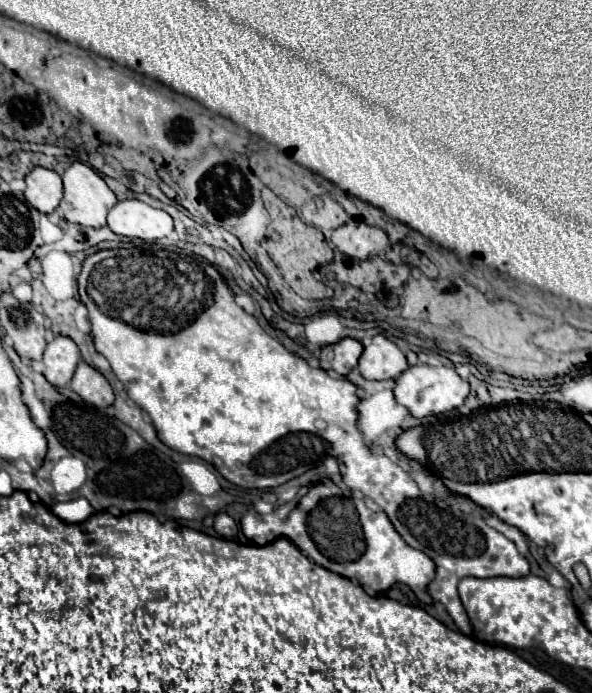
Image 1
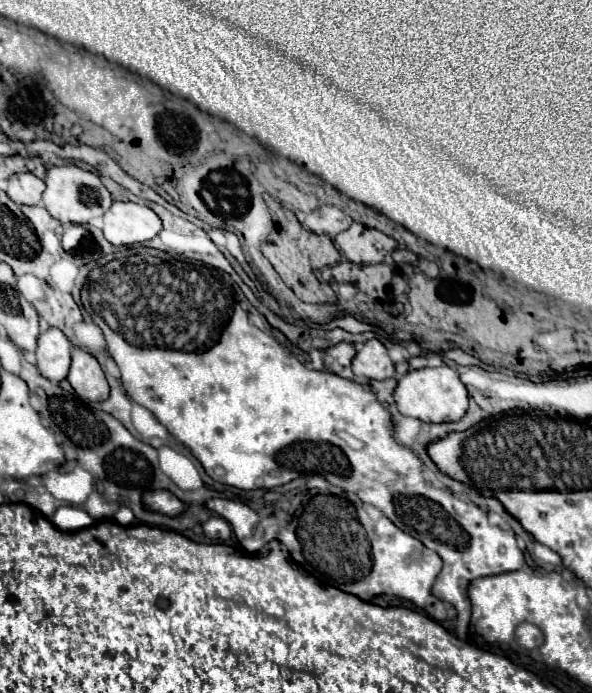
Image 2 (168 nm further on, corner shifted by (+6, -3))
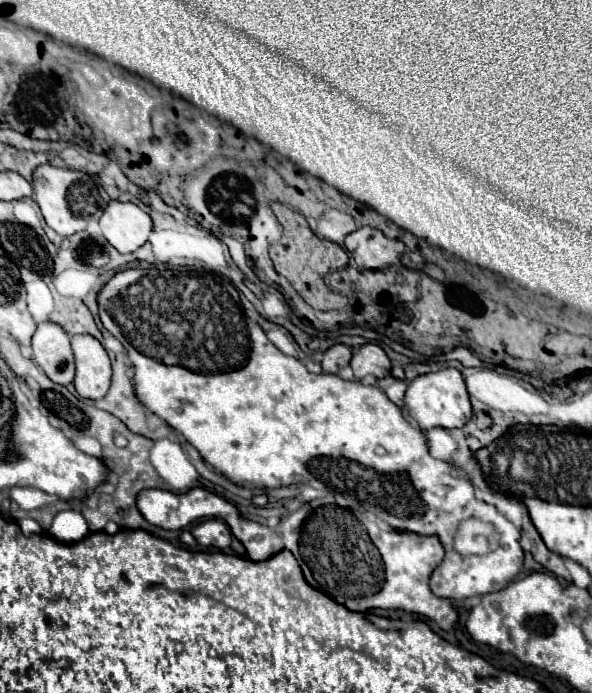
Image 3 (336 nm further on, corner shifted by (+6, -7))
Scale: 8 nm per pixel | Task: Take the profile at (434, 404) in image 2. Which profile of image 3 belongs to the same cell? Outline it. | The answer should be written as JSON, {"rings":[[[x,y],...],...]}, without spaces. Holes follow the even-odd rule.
{"rings":[[[453,367],[437,371],[437,373],[419,375],[413,381],[409,381],[403,401],[405,401],[405,407],[409,409],[409,415],[419,423],[419,429],[423,431],[433,429],[433,427],[455,429],[455,427],[463,427],[471,419],[471,403],[469,403],[463,377]]]}

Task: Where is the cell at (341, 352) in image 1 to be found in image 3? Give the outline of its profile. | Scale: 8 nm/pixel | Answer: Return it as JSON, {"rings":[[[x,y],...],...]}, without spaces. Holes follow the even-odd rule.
{"rings":[[[333,345],[331,349],[327,349],[323,353],[323,361],[321,361],[321,367],[325,373],[337,373],[341,367],[349,365],[351,361],[351,347],[347,345]]]}

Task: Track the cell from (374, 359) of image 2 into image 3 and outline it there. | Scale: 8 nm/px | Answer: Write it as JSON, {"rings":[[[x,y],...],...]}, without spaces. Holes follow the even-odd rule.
{"rings":[[[365,343],[359,349],[359,353],[353,355],[351,369],[355,373],[355,379],[363,379],[365,375],[373,375],[377,379],[383,379],[391,373],[391,361],[379,345]]]}

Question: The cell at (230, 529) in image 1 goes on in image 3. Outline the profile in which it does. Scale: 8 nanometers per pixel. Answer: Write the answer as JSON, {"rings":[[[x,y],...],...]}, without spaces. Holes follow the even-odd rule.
{"rings":[[[209,519],[193,527],[193,537],[197,539],[199,545],[203,547],[215,547],[215,549],[225,549],[231,545],[231,531],[223,521]]]}

